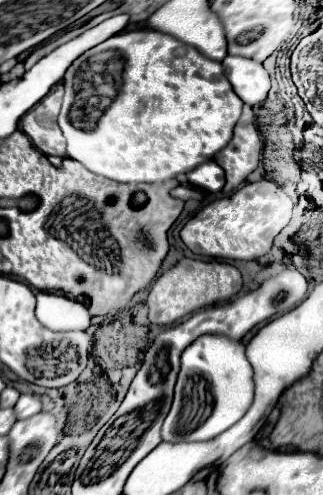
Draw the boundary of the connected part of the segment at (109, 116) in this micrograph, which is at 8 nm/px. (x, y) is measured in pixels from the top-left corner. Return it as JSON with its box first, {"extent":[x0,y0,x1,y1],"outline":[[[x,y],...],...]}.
{"extent":[58,30,244,182],"outline":[[[158,30],[120,32],[118,36],[112,36],[106,42],[86,50],[66,70],[64,88],[66,88],[66,94],[64,94],[64,102],[62,102],[62,112],[58,116],[58,126],[60,126],[60,130],[62,130],[62,134],[64,134],[66,142],[68,142],[68,156],[72,160],[82,162],[90,172],[100,174],[100,176],[110,178],[110,180],[116,180],[116,182],[164,182],[164,180],[176,178],[182,172],[194,170],[206,158],[212,158],[218,150],[222,150],[230,142],[234,124],[238,122],[238,118],[242,114],[242,104],[244,104],[236,96],[236,92],[232,90],[228,78],[224,76],[224,68],[222,68],[220,62],[202,56],[192,46],[186,46],[180,40],[172,38],[170,34],[164,34],[164,32],[158,32]]]}

